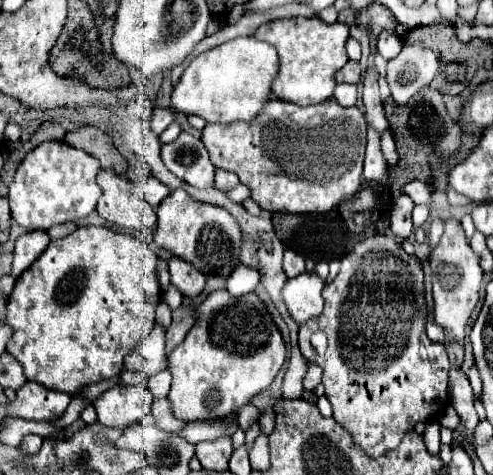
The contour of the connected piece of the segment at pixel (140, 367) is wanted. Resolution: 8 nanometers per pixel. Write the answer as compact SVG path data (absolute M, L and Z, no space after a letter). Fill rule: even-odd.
M156 325L148 337L138 342L138 345L124 357L124 369L140 371L144 375L154 375L166 369L166 353L164 353L164 329Z

